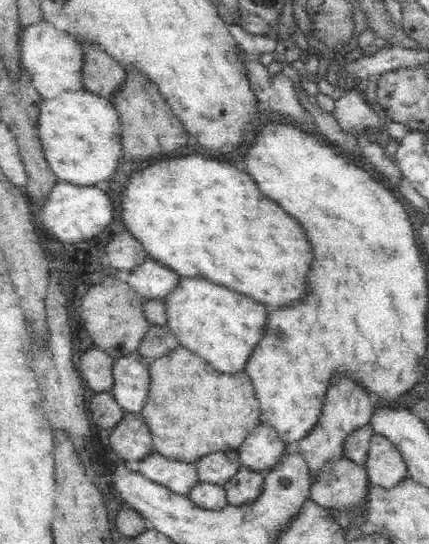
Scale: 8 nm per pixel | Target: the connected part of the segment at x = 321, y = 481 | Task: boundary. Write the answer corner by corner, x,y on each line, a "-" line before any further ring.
339,454
327,458
323,466
311,472
309,496
315,504
321,504
321,508
355,508
365,500
367,480
369,476
363,464

